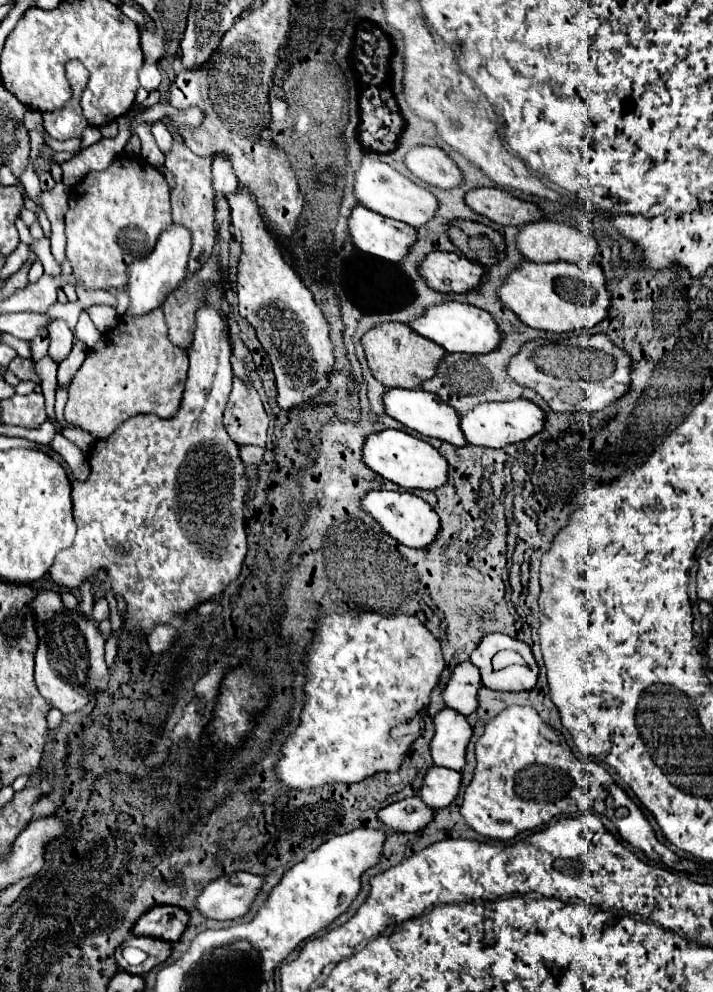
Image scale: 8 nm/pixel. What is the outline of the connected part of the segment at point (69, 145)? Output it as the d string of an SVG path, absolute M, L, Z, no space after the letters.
M46 133L46 145L50 145L54 151L70 151L70 153L78 153L82 139L68 139L68 141L56 141Z

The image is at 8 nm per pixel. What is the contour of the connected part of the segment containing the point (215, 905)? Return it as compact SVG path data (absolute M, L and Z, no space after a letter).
M234 873L232 877L216 879L198 895L196 907L208 919L230 921L244 917L250 911L262 883L264 877L252 873Z

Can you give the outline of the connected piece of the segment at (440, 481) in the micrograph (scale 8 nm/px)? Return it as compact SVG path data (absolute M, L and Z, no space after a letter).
M386 429L374 433L364 443L364 463L382 475L384 479L404 487L404 489L428 489L434 491L442 487L448 479L448 461L426 441L416 439L404 431Z

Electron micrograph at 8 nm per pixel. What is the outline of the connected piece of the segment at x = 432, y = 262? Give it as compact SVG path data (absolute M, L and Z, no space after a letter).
M430 253L422 263L422 277L440 293L470 293L484 281L484 267L458 253Z

